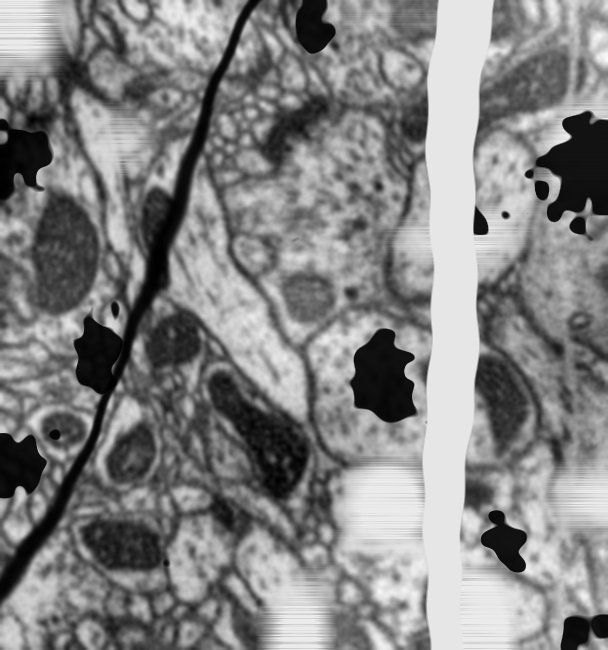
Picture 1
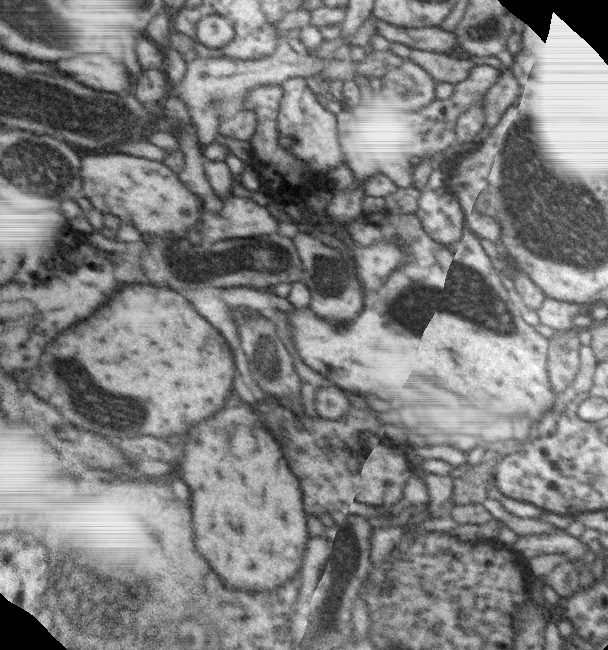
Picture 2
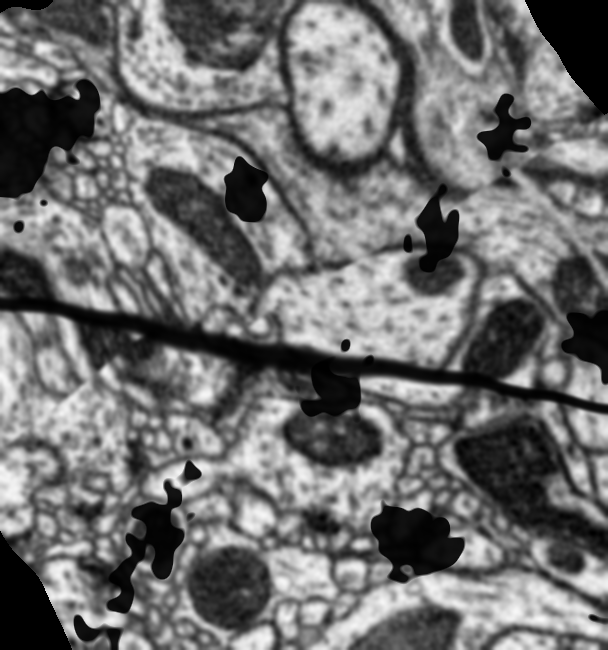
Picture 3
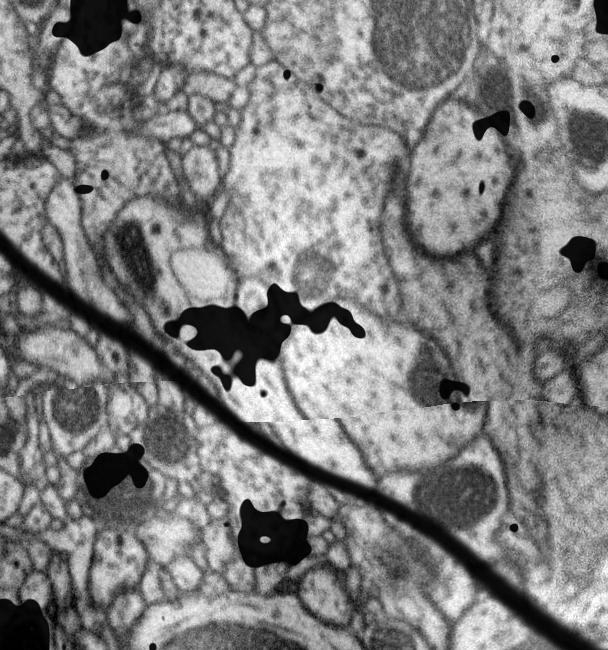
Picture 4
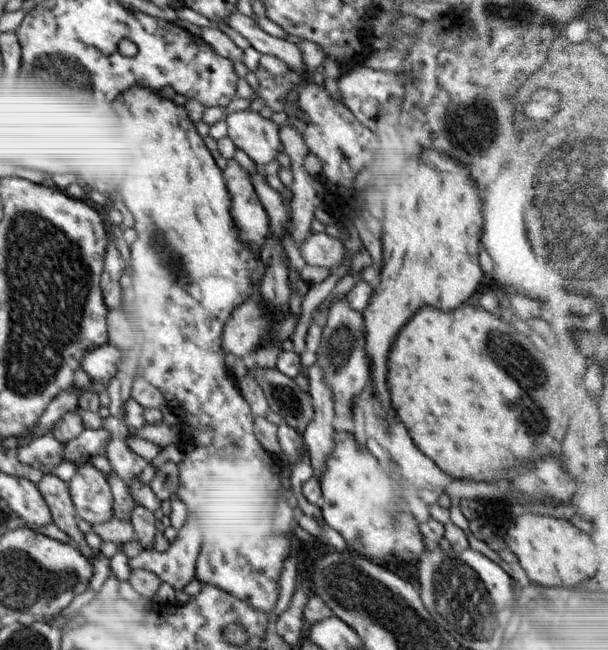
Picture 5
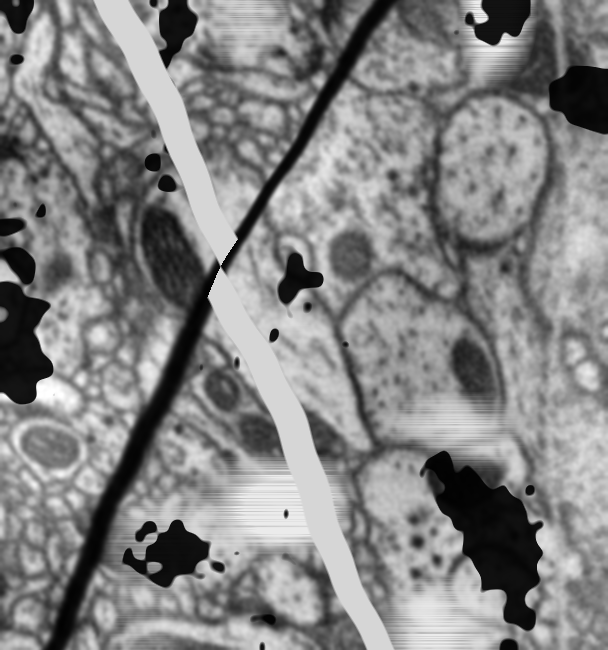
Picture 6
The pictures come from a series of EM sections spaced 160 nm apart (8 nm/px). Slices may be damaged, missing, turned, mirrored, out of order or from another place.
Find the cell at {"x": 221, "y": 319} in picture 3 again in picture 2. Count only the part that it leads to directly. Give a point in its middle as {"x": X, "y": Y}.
{"x": 330, "y": 403}

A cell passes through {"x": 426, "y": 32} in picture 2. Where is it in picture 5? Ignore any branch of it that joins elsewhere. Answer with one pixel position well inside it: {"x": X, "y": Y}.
{"x": 24, "y": 496}

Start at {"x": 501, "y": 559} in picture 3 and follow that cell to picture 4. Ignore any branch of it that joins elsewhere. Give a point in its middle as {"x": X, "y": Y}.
{"x": 322, "y": 592}

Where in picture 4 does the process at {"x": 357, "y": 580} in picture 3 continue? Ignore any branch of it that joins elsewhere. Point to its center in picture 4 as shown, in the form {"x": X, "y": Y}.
{"x": 220, "y": 548}

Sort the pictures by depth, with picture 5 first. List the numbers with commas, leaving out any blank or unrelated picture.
5, 2, 1, 6, 4, 3

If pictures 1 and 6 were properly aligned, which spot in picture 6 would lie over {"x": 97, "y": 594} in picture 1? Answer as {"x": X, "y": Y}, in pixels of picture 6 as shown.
{"x": 122, "y": 601}

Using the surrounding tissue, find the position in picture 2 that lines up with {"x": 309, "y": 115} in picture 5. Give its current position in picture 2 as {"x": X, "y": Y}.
{"x": 406, "y": 497}

